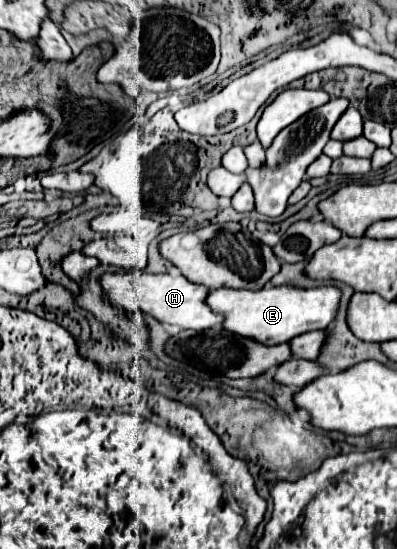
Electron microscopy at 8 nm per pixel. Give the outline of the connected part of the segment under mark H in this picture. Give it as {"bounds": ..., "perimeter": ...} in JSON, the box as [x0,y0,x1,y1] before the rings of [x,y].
{"bounds":[100,270,224,330],"perimeter":[[[132,270],[124,274],[104,274],[100,282],[102,282],[102,288],[106,290],[108,300],[114,306],[124,308],[128,312],[138,312],[140,308],[144,314],[150,314],[164,324],[190,328],[190,330],[222,328],[224,324],[224,316],[216,314],[206,304],[210,288],[202,284],[192,284],[182,274],[146,274],[142,270]]]}

